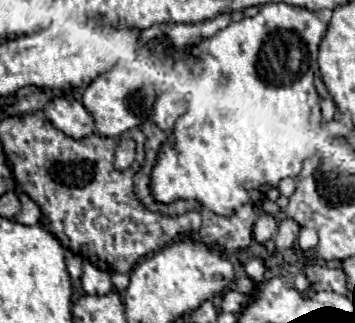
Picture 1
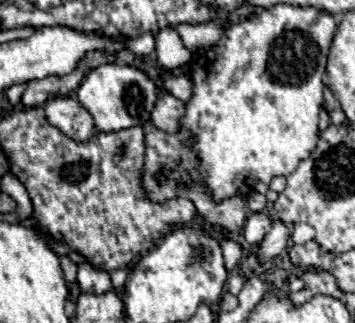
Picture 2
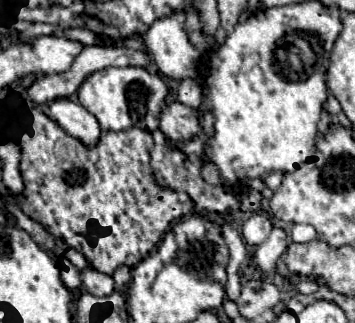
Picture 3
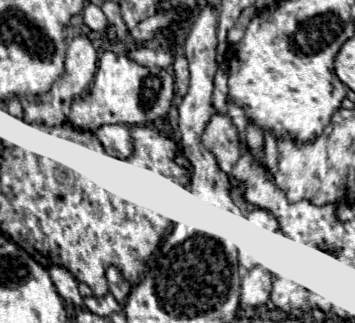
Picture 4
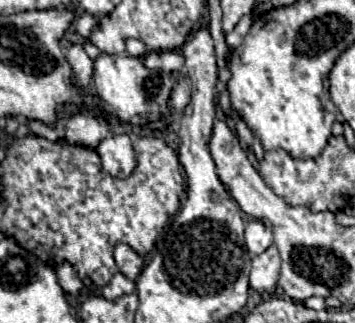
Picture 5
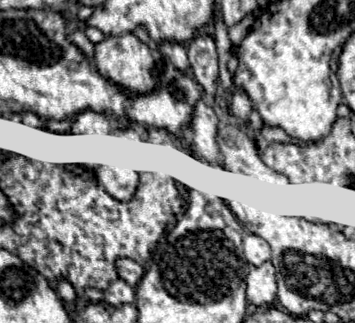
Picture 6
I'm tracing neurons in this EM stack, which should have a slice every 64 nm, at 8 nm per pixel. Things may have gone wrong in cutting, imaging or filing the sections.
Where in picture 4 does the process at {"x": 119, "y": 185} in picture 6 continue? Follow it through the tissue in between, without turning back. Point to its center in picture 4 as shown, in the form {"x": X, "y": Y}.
{"x": 116, "y": 138}

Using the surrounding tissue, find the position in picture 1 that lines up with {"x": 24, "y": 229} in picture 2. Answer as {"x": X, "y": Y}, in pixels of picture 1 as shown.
{"x": 30, "y": 232}

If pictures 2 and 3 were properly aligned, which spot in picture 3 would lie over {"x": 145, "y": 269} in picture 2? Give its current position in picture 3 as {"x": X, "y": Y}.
{"x": 145, "y": 269}

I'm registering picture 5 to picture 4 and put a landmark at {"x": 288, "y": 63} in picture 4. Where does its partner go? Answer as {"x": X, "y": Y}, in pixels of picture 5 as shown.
{"x": 283, "y": 74}

